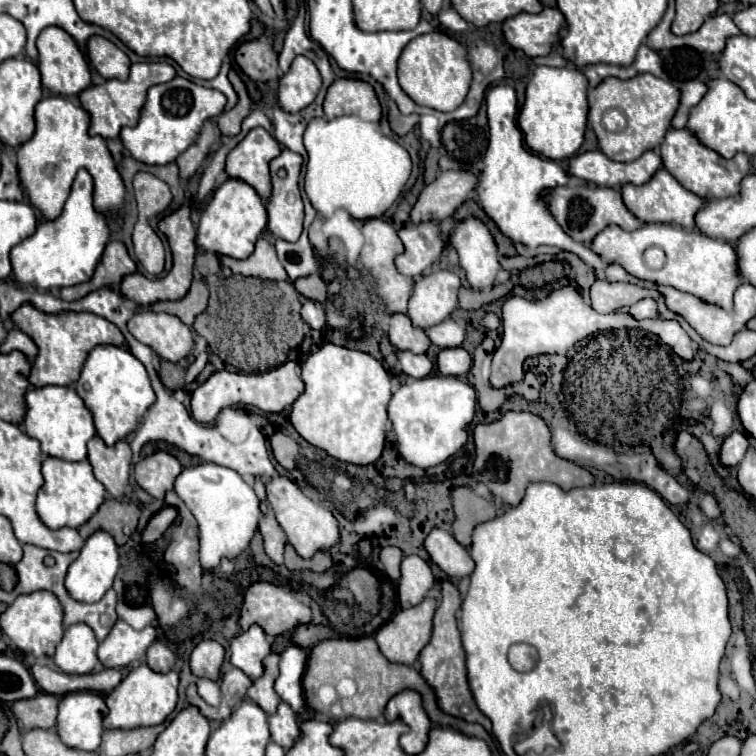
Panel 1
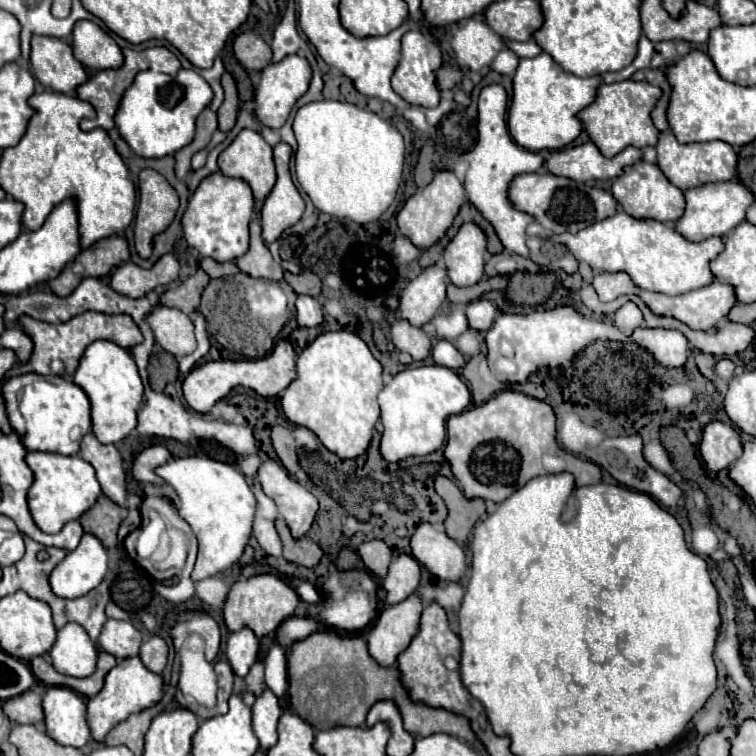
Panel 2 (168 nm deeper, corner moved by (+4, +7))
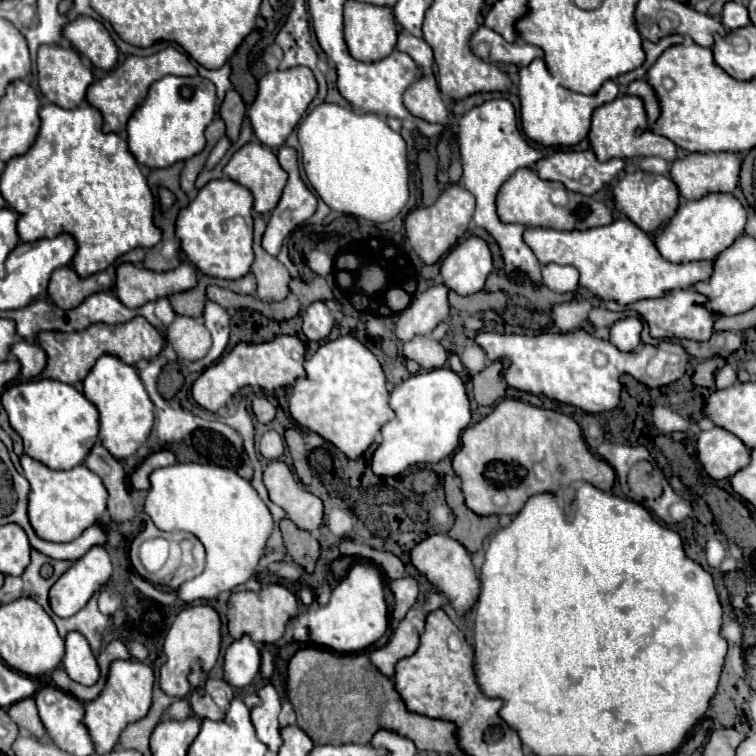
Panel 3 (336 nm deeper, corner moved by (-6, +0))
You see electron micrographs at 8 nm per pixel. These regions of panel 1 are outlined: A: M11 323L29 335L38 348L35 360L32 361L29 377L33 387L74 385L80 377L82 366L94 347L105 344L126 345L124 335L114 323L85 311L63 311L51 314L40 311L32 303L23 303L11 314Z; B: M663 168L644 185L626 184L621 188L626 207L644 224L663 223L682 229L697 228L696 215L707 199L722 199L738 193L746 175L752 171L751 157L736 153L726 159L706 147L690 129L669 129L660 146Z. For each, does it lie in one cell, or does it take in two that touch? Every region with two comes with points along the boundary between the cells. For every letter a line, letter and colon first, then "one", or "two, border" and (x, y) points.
A: one
B: two, border (662, 168), (665, 168), (685, 188), (705, 200)

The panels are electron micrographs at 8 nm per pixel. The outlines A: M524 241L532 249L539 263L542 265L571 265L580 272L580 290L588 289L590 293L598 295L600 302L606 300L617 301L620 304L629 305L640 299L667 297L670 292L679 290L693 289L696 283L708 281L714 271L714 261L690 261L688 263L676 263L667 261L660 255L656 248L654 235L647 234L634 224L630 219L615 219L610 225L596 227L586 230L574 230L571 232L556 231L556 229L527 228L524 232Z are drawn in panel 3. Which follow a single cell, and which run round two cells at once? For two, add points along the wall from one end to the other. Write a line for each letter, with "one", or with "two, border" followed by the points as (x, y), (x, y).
A: one

